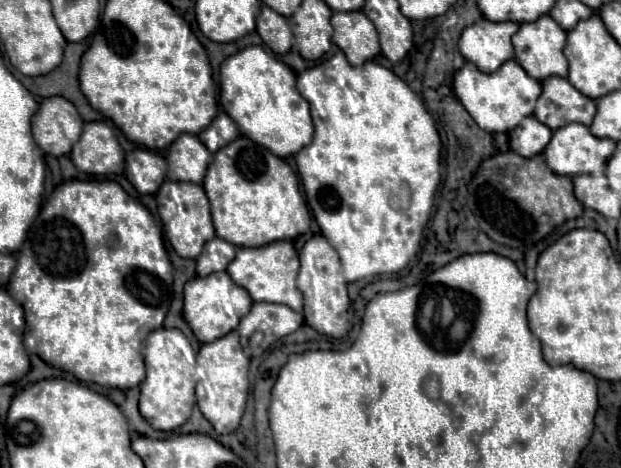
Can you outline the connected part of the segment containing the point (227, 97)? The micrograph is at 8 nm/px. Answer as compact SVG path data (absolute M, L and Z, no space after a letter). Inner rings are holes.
M249 46L221 64L219 104L235 120L241 135L269 148L275 156L297 154L313 138L309 102L295 88L295 72L261 46Z

